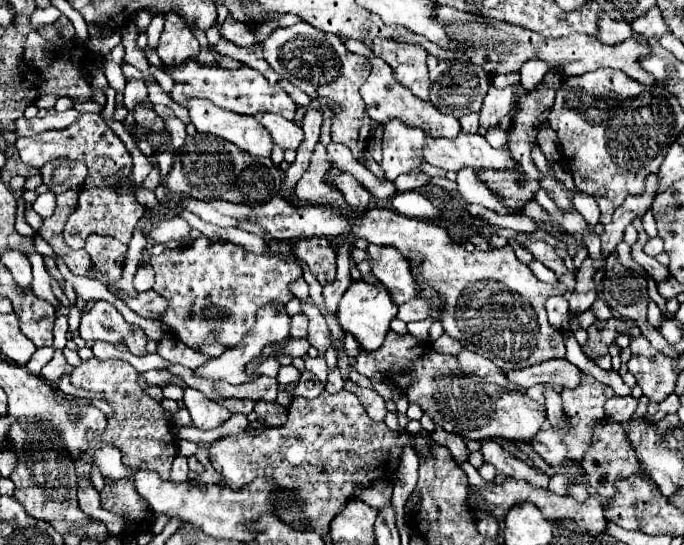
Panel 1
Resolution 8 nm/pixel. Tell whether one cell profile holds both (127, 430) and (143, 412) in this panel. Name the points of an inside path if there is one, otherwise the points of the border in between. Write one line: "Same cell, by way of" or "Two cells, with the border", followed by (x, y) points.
Same cell, by way of (132, 418)

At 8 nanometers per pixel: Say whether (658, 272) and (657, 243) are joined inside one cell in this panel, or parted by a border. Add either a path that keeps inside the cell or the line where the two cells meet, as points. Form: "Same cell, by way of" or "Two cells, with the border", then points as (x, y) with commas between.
Two cells, with the border (644, 243), (644, 245), (642, 246), (643, 252), (645, 252), (645, 254), (648, 254), (649, 256), (656, 257)

